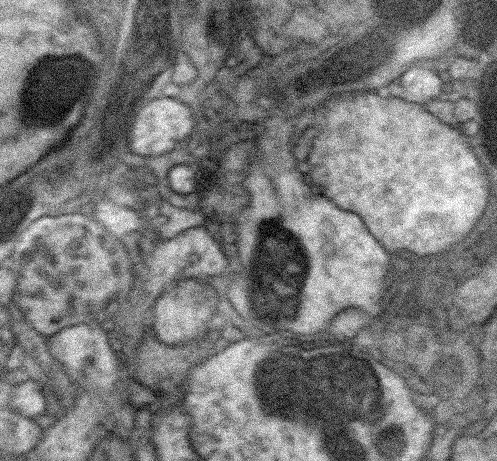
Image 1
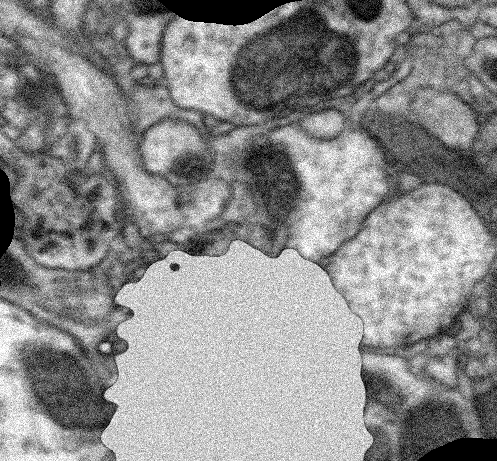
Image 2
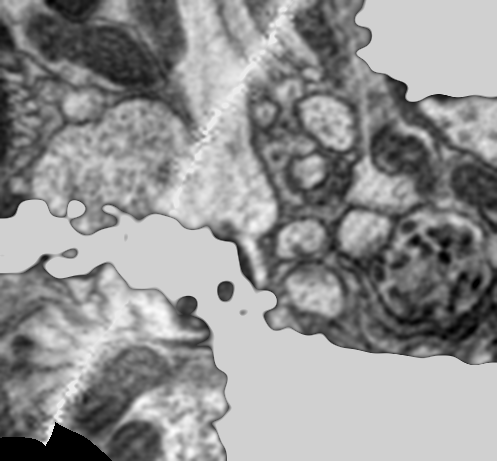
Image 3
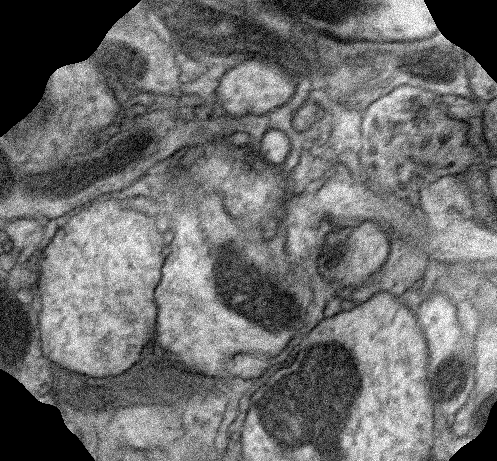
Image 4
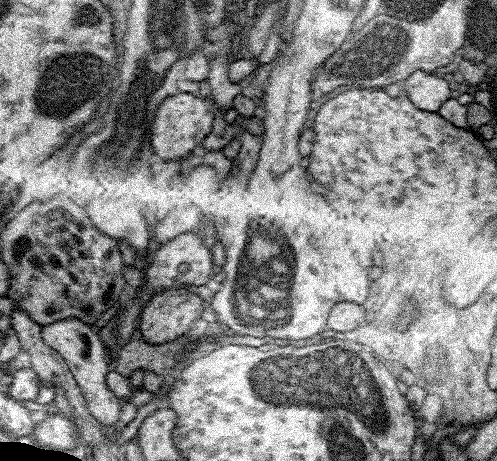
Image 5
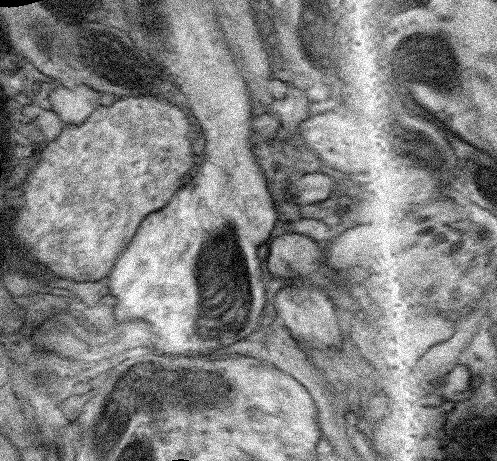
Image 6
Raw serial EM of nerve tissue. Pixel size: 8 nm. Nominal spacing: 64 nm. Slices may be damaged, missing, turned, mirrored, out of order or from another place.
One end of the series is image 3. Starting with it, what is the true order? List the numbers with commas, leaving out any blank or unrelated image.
3, 6, 5, 1, 4, 2

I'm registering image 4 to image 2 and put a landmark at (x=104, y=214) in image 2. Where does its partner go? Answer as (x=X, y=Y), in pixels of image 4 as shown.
(x=381, y=160)

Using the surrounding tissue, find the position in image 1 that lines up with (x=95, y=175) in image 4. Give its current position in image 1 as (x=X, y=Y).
(x=323, y=81)

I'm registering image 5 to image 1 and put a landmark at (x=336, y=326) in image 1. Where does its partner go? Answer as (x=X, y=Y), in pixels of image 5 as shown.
(x=328, y=323)

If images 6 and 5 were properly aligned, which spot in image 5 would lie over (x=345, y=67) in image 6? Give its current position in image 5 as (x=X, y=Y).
(x=169, y=52)

